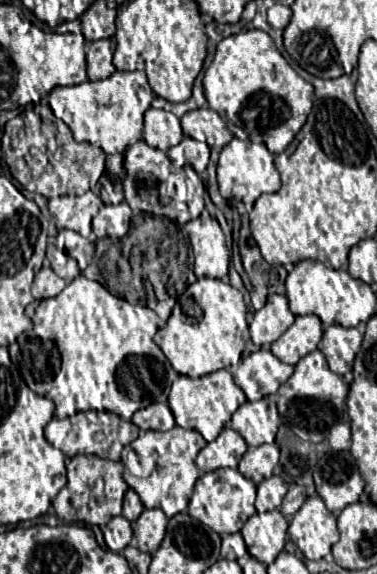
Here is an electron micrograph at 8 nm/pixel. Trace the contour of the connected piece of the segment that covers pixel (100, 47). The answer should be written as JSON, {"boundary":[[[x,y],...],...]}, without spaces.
{"boundary":[[[95,40],[87,50],[87,76],[89,80],[103,80],[115,72],[111,62],[113,50],[109,40]]]}

